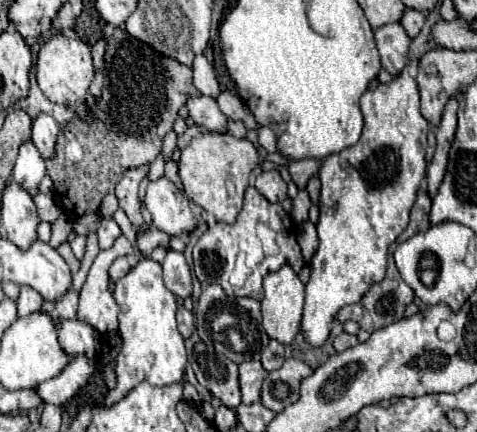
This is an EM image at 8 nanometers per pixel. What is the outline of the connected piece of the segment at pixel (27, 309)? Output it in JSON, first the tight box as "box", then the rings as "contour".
{"box":[18,285,42,317],"contour":[[[22,285],[20,287],[20,297],[18,297],[18,315],[26,317],[28,313],[34,313],[38,309],[42,309],[42,295],[38,295],[38,291],[34,291],[32,287]]]}

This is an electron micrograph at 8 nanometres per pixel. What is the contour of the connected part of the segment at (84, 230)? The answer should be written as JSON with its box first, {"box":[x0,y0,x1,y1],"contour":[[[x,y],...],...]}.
{"box":[74,213,100,235],"contour":[[[88,213],[88,215],[84,215],[84,217],[80,217],[80,219],[76,221],[74,231],[76,231],[78,235],[88,235],[90,231],[96,231],[98,221],[100,221],[100,215],[98,215],[98,213]]]}

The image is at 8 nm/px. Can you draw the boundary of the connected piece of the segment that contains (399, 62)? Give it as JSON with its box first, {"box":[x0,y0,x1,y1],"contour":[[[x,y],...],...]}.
{"box":[374,23,410,75],"contour":[[[388,23],[386,27],[374,29],[376,47],[382,59],[382,67],[390,75],[398,75],[406,65],[406,53],[410,45],[410,37],[406,35],[400,23]]]}

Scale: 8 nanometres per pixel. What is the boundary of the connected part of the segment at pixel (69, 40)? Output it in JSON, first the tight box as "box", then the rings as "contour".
{"box":[36,33,94,115],"contour":[[[62,33],[52,35],[50,39],[46,39],[40,45],[38,57],[36,57],[36,79],[38,79],[38,87],[40,91],[54,103],[66,103],[70,107],[76,109],[78,115],[86,115],[88,113],[88,87],[94,79],[94,67],[92,67],[92,55],[90,55],[90,47],[76,39],[76,37],[66,37]]]}

